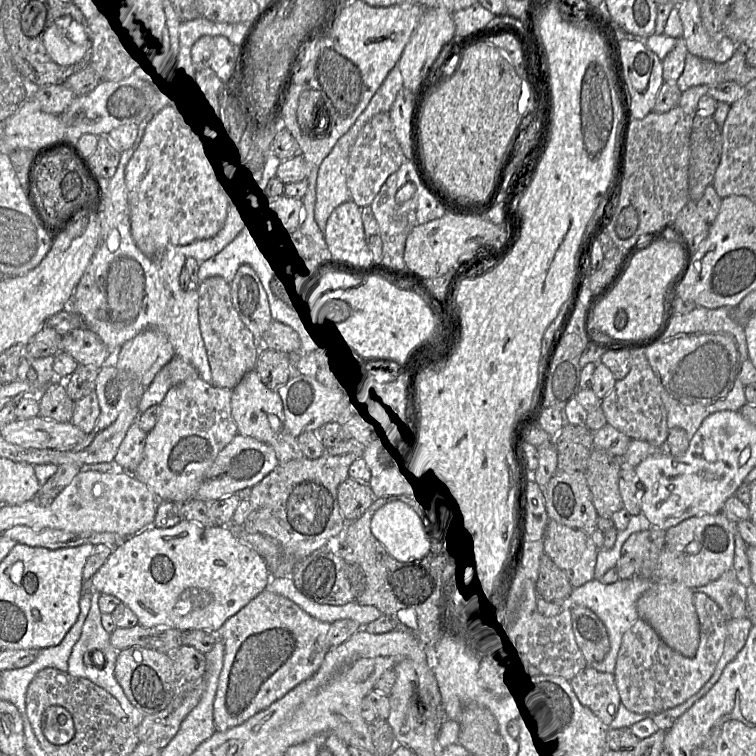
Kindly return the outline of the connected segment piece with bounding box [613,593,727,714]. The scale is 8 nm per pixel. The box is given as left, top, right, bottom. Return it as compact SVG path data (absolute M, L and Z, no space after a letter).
M694 593L693 600L699 619L700 642L692 657L668 646L655 629L641 618L624 633L613 674L620 701L628 710L656 714L674 708L698 692L712 676L724 650L727 618L707 594Z

